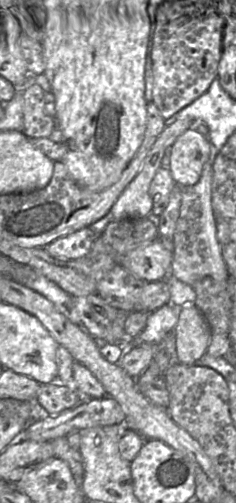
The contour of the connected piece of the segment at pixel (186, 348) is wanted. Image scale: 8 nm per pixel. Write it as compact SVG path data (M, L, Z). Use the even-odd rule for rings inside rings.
M184 303L182 306L174 332L177 361L192 365L206 353L211 330L194 303Z

